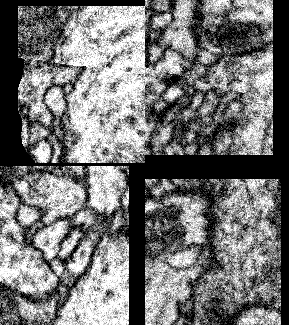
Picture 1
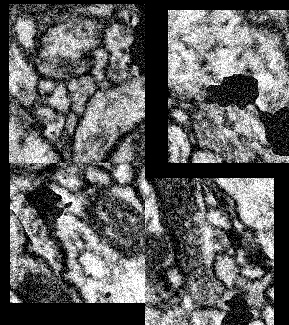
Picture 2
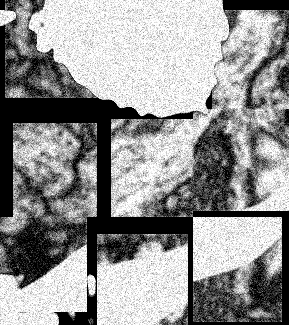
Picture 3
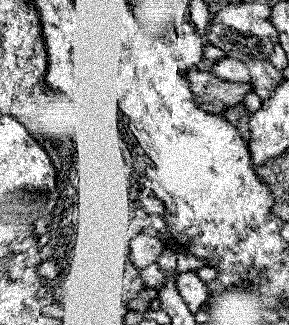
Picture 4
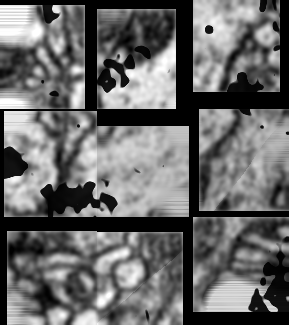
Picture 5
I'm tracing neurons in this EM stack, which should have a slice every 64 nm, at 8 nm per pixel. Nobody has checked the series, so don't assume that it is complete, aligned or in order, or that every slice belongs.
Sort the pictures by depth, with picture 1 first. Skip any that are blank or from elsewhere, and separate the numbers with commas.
1, 2, 4, 3, 5

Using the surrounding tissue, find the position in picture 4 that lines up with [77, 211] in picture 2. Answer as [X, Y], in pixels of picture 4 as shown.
[68, 0]

